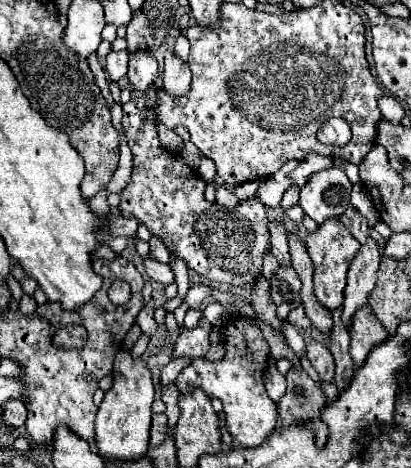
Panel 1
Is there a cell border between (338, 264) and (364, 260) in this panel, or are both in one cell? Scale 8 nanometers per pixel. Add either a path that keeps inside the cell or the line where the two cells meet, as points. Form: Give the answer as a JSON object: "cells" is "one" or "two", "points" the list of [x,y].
{"cells":"two","points":[[341,308],[344,301],[348,270],[355,255],[361,249],[361,245]]}

